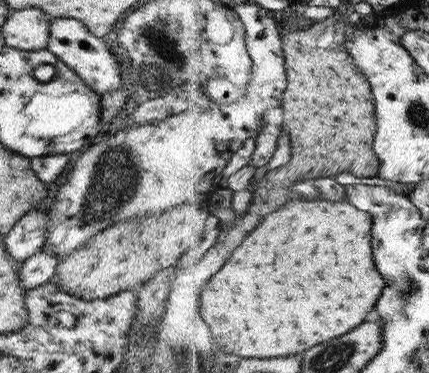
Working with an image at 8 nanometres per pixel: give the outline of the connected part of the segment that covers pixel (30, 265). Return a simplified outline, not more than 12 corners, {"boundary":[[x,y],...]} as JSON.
{"boundary":[[35,253],[20,267],[20,285],[30,290],[51,281],[56,255]]}

